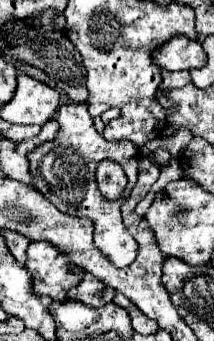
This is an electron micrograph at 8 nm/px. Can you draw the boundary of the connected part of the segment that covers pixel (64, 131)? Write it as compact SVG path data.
M67 102L59 106L57 110L57 122L59 130L51 142L43 142L39 148L27 154L29 160L29 172L35 180L35 188L47 196L61 212L67 212L71 216L87 216L95 222L95 246L109 256L109 260L125 268L129 266L137 256L137 242L129 234L129 230L123 226L121 220L121 204L125 196L111 202L99 194L95 170L101 160L119 160L123 166L129 182L125 192L131 192L131 188L137 182L137 162L139 162L139 148L133 142L119 140L119 142L107 142L93 126L93 118L87 110L87 102Z

